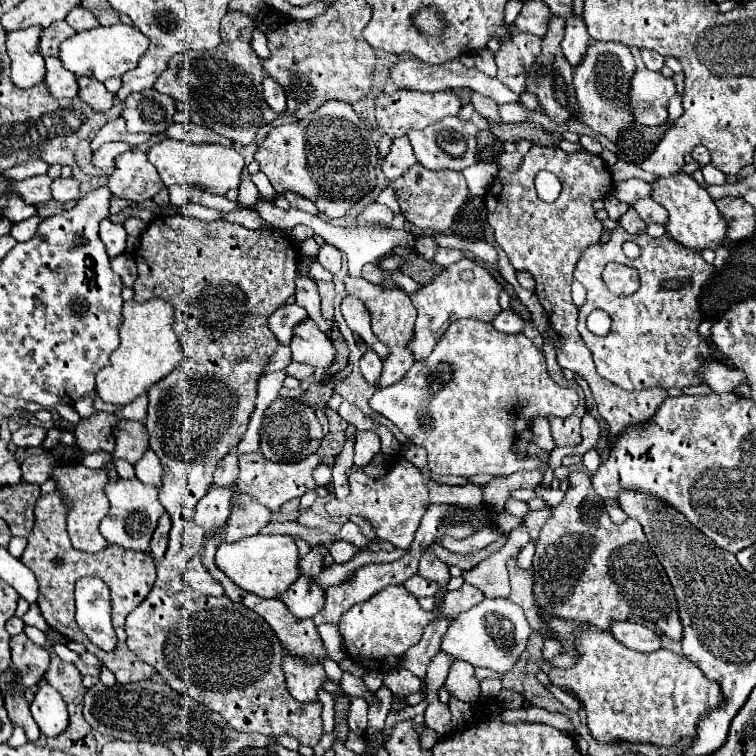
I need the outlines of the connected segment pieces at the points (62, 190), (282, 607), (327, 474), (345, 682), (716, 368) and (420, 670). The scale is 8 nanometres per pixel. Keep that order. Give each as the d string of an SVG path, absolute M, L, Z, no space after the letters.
M59 177L51 183L51 193L53 199L59 203L67 203L67 201L77 201L79 199L79 181L73 177Z
M219 533L213 535L207 543L205 543L205 551L203 551L203 563L207 567L207 571L223 585L225 589L225 595L229 599L235 599L239 603L243 603L245 607L249 607L251 611L259 613L269 625L271 629L275 631L275 635L279 637L279 641L283 643L285 651L289 651L289 655L293 657L299 657L303 659L305 663L319 663L327 657L327 651L325 651L325 645L323 645L323 639L319 637L319 631L317 631L317 625L313 623L313 619L297 619L295 615L291 615L291 611L287 609L287 605L281 601L281 599L259 599L259 597L253 597L253 595L247 595L247 591L239 591L239 587L235 587L235 583L231 583L231 579L227 579L227 575L223 575L223 571L219 571L213 563L213 557L215 557L215 551L217 551L217 545L221 543L221 537Z
M335 457L334 464L332 466L321 463L313 472L313 477L319 485L327 485L331 481L331 471L333 471L337 457Z
M343 673L343 679L341 679L341 689L343 689L345 693L349 693L351 697L363 697L369 705L377 703L377 695L375 695L375 693L371 693L371 691L365 687L363 679L353 677L351 673Z
M721 361L705 363L705 365L699 369L699 375L703 377L703 381L705 381L715 393L733 391L739 383L745 381L743 371L739 371L737 367L729 367L727 363L721 363Z
M439 617L439 621L431 621L431 625L425 627L421 641L415 647L411 647L411 651L407 651L407 655L403 655L401 665L407 671L411 671L413 675L417 675L419 679L425 679L427 665L433 659L433 655L439 651L441 637L447 631L449 623L451 623L451 619L447 619L447 617Z

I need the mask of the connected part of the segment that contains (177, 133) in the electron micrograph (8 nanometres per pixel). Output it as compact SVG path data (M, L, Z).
M173 123L171 127L167 127L167 131L163 135L173 137L173 139L181 139L181 141L187 141L187 143L221 143L225 147L233 145L229 139L217 135L209 127L199 127L195 123L189 123L189 125Z

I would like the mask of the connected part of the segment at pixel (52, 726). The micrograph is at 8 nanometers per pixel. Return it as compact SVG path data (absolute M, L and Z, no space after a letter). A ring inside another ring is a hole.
M45 681L39 683L39 691L31 703L31 715L45 737L57 737L69 723L67 703L63 697Z

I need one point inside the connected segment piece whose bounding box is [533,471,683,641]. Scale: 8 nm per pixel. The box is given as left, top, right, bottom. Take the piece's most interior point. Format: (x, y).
(586, 568)

